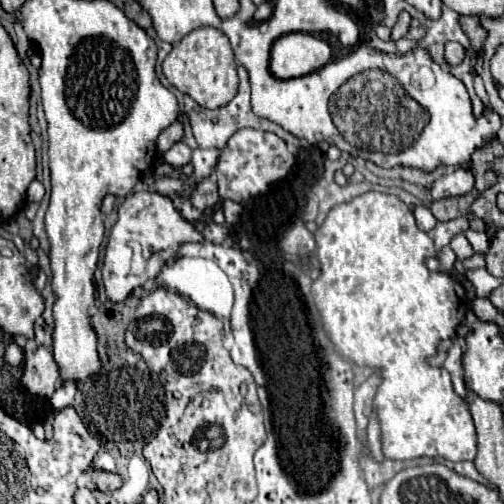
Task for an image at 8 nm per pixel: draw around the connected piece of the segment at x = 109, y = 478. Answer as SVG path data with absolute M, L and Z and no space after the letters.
M93 472L93 482L97 484L97 488L105 494L115 492L117 488L121 488L123 480L117 474L109 474L109 472Z

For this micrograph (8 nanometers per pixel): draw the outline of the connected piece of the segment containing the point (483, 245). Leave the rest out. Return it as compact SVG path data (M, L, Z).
M467 230L465 232L467 240L474 248L478 248L481 253L486 253L490 246L490 239L487 232L475 232L475 230Z

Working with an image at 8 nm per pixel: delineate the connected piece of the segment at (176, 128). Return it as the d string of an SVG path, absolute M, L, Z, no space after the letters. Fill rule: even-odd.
M173 122L169 128L165 128L159 138L157 138L157 150L165 152L169 150L175 142L179 142L183 138L183 124L181 122Z

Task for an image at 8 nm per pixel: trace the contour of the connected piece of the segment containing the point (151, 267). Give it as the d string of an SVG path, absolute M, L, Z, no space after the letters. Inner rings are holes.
M133 192L125 198L125 202L117 210L117 222L111 228L105 260L103 260L103 284L107 288L107 296L113 302L123 302L135 288L143 286L147 280L155 280L169 258L175 256L181 244L185 242L203 242L203 234L187 222L181 212L173 206L173 200L159 192ZM129 242L139 242L145 250L151 248L151 256L147 258L145 272L135 276L131 274L131 246Z

